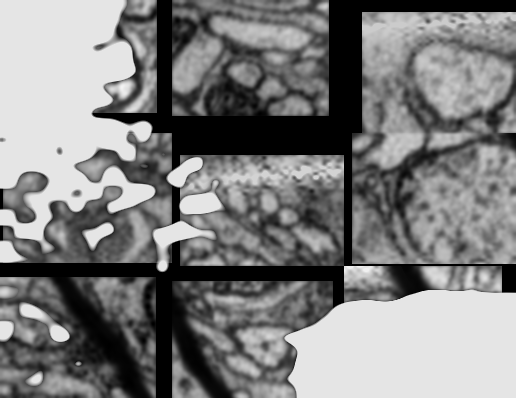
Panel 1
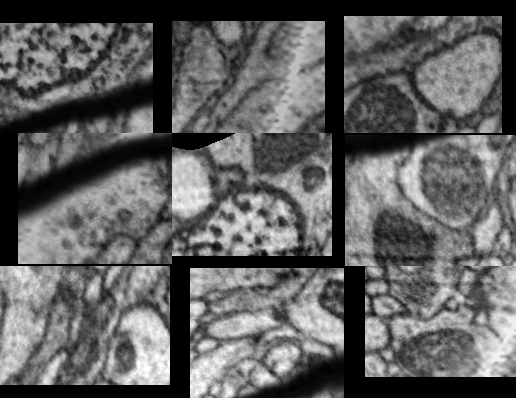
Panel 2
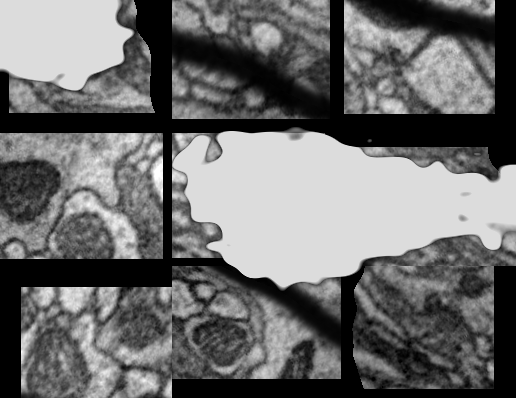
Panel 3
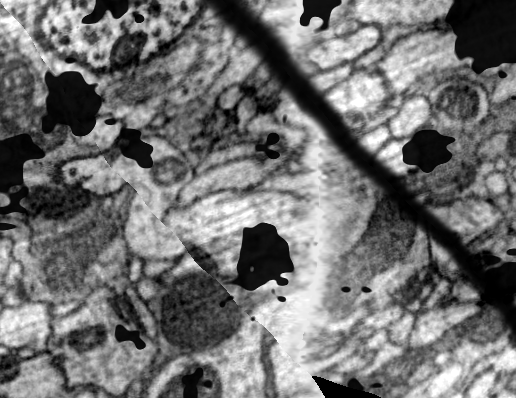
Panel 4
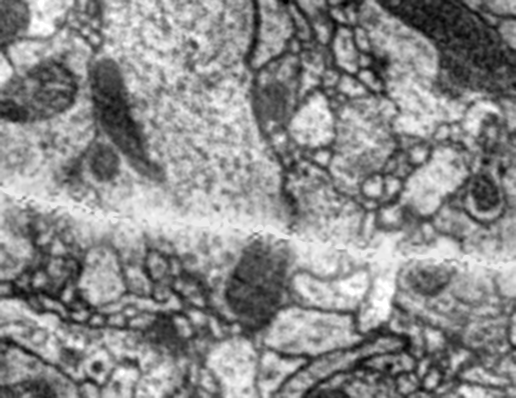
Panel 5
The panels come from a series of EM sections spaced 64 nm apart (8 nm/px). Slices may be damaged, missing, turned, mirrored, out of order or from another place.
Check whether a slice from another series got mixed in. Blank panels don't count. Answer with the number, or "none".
5

